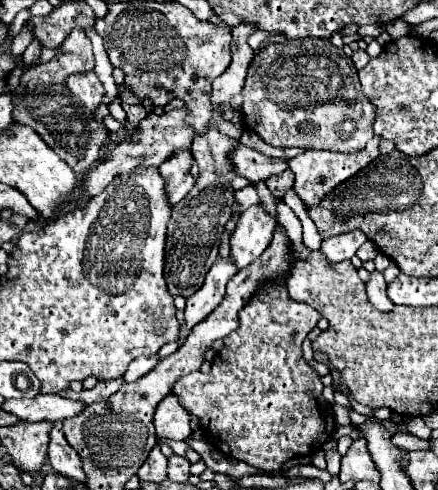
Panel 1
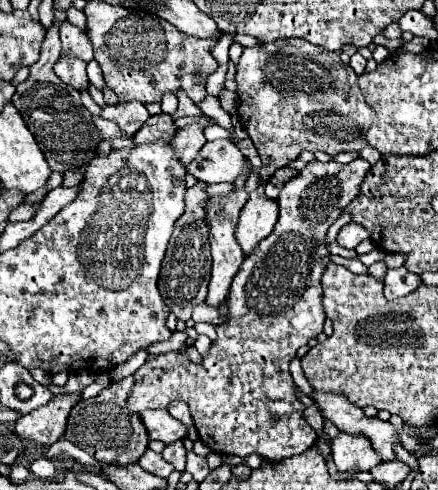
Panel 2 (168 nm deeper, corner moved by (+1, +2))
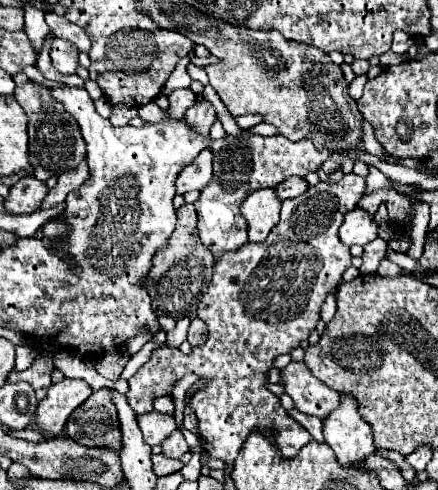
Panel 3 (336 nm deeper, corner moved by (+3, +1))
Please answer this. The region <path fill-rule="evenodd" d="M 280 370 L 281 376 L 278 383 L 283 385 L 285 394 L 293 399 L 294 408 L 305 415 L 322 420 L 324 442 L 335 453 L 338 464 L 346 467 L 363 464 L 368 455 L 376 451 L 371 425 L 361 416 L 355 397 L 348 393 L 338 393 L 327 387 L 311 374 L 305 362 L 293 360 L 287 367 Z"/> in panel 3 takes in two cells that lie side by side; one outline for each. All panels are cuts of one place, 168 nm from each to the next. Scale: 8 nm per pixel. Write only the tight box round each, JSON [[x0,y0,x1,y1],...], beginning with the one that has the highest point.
[[278,360,340,420],[322,393,376,467]]

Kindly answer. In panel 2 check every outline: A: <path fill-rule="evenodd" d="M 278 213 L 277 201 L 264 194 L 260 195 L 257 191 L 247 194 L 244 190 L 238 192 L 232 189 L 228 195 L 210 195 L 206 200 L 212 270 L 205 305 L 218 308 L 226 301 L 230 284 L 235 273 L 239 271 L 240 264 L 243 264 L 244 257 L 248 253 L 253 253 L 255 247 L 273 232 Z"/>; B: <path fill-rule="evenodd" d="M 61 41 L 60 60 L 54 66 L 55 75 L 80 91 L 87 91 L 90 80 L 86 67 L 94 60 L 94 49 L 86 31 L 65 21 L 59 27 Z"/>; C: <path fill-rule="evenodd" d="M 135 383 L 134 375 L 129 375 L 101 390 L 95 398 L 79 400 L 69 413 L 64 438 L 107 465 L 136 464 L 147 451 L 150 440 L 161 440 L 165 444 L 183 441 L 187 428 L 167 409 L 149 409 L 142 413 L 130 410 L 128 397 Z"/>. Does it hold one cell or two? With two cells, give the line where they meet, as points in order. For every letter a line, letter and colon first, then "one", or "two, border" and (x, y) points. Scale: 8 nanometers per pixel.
A: two, border (248, 194), (246, 201), (240, 209), (234, 230), (236, 242), (245, 255)
B: two, border (60, 57), (78, 57), (86, 63)
C: two, border (140, 413), (142, 424), (150, 439)

